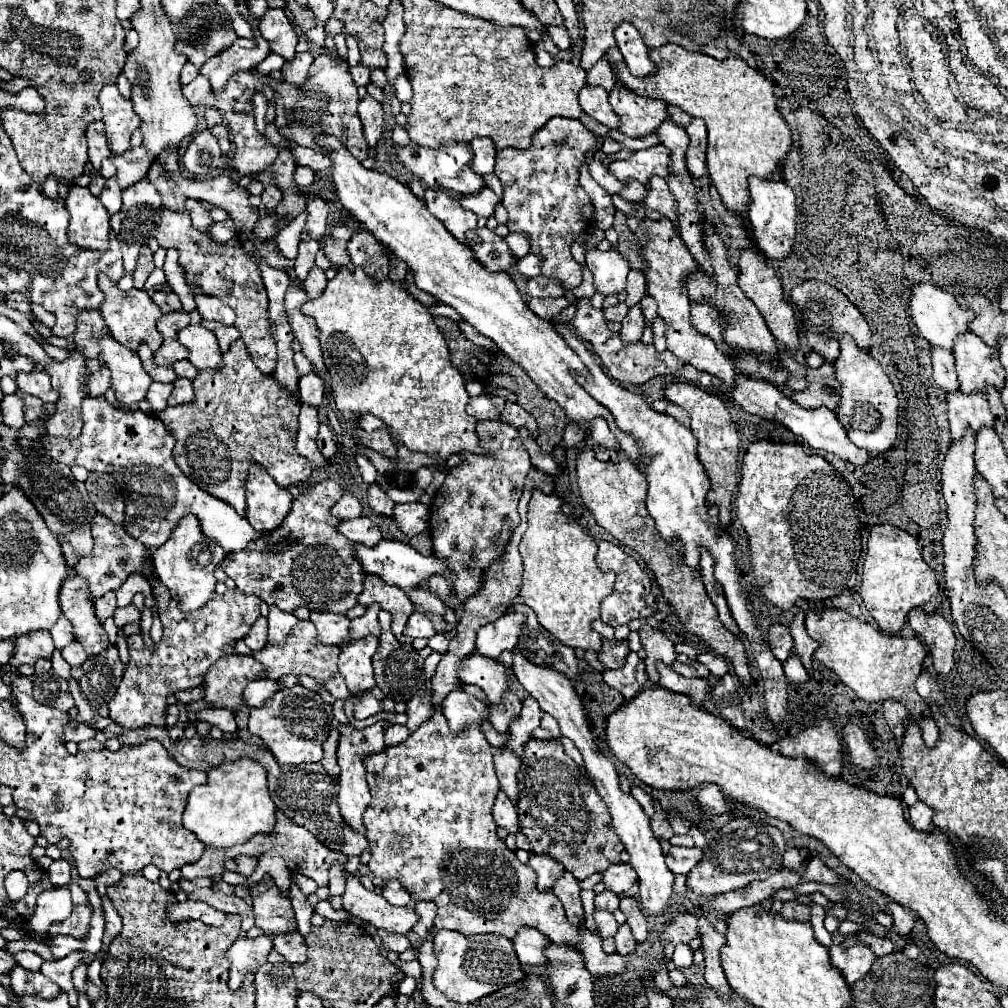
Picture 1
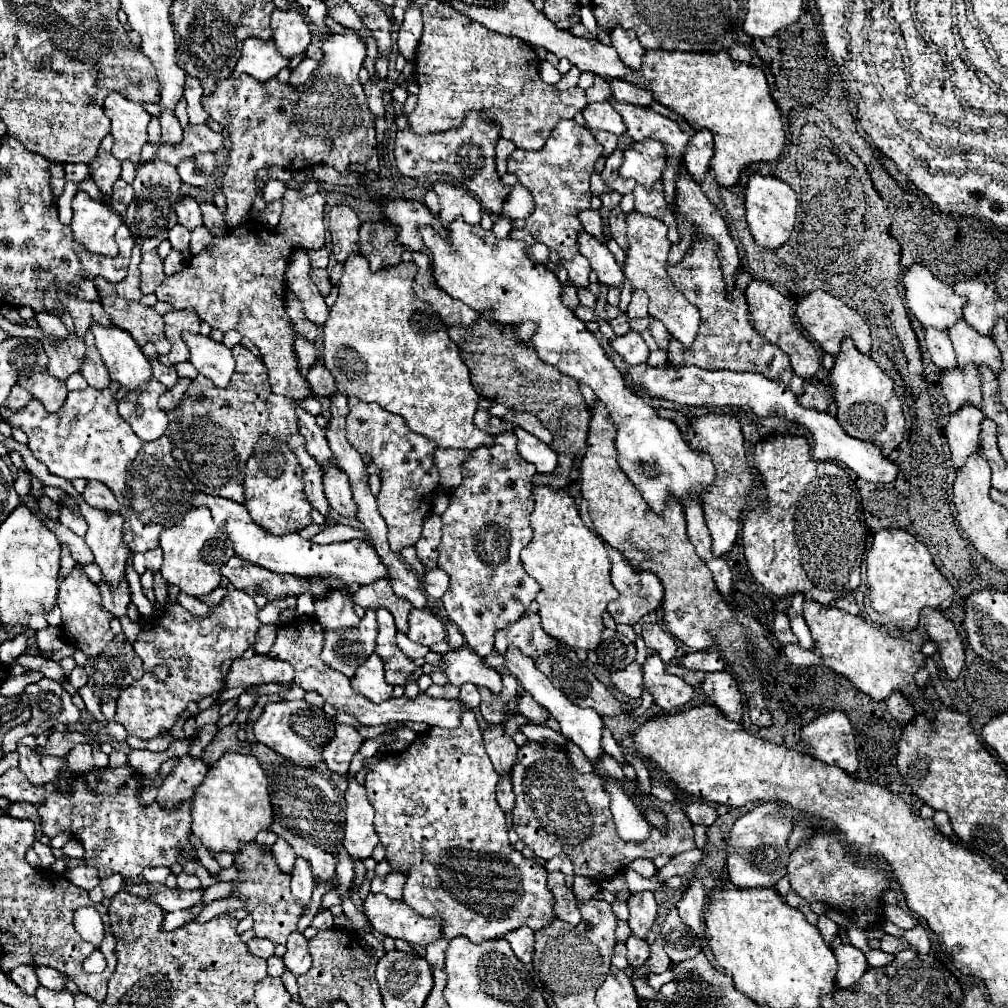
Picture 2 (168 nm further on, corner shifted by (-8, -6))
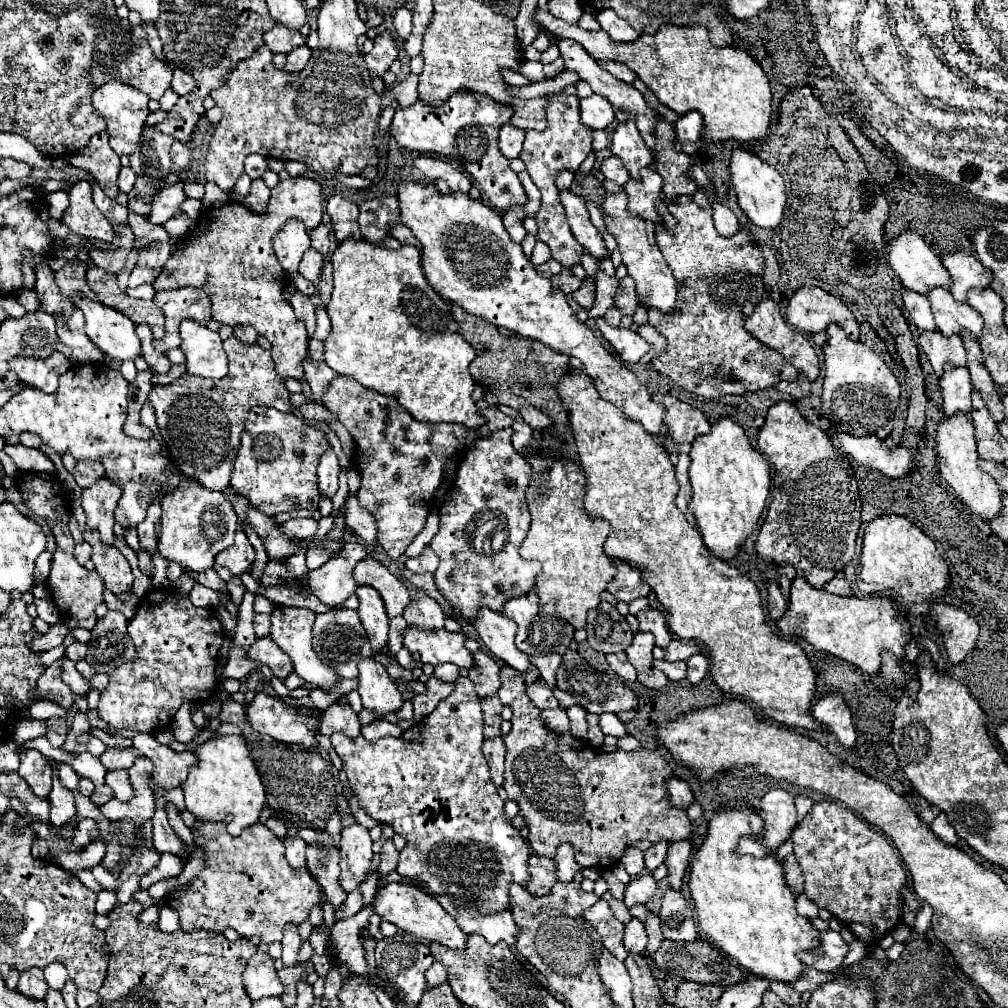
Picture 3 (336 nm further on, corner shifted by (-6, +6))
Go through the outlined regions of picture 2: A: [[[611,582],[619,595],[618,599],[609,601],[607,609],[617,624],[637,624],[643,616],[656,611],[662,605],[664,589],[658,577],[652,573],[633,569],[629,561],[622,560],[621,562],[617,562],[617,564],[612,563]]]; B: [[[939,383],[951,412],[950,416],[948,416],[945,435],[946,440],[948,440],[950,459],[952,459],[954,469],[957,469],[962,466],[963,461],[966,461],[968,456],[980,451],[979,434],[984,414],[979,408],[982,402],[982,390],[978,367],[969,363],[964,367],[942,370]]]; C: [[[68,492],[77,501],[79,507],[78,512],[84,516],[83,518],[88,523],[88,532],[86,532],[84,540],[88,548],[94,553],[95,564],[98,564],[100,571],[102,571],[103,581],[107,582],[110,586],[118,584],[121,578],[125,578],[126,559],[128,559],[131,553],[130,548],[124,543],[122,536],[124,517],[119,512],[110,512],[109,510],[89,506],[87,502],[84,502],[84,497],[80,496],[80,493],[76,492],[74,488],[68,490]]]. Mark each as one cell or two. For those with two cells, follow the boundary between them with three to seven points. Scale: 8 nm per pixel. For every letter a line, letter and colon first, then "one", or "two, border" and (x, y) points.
A: one
B: two, border (978, 407), (969, 402), (964, 402), (951, 413)
C: one

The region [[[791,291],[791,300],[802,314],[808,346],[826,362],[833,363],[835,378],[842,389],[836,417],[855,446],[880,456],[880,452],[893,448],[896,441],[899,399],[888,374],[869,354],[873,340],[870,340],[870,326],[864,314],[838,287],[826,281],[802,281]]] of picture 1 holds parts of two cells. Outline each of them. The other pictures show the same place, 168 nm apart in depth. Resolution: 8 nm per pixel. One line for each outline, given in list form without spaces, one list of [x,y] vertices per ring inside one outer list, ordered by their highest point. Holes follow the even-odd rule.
[[[806,280],[798,283],[791,290],[791,300],[802,314],[805,340],[812,351],[817,352],[828,363],[834,363],[840,356],[840,339],[849,334],[856,341],[858,348],[870,351],[873,340],[870,340],[870,326],[864,314],[852,304],[852,301],[838,290],[838,287],[821,280]]]
[[[844,334],[839,342],[840,356],[833,363],[835,378],[842,389],[836,417],[855,446],[880,456],[880,452],[893,448],[897,437],[899,399],[894,385],[880,362],[872,358],[869,351],[858,348],[852,336]]]

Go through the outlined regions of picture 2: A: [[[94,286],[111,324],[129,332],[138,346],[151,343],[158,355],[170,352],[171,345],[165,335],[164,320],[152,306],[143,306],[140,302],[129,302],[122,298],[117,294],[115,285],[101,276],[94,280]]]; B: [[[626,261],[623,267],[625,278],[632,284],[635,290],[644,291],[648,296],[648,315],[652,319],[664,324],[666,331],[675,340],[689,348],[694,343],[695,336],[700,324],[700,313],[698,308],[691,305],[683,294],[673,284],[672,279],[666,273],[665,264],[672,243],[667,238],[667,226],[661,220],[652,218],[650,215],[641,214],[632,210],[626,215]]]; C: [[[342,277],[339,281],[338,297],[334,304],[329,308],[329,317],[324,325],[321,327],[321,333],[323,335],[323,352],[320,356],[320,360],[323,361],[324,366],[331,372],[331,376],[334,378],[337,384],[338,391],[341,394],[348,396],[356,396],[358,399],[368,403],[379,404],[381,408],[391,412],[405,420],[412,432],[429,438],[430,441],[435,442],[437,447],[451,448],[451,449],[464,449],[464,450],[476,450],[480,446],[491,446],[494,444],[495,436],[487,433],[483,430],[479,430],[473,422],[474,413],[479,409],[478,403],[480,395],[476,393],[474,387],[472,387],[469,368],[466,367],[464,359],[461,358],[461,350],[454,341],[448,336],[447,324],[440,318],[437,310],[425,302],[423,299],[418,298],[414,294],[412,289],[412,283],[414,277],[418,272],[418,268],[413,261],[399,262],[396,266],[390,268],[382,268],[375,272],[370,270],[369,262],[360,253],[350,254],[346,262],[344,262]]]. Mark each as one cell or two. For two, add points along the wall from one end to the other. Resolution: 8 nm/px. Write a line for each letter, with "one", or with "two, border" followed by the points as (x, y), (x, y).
A: one
B: one
C: one

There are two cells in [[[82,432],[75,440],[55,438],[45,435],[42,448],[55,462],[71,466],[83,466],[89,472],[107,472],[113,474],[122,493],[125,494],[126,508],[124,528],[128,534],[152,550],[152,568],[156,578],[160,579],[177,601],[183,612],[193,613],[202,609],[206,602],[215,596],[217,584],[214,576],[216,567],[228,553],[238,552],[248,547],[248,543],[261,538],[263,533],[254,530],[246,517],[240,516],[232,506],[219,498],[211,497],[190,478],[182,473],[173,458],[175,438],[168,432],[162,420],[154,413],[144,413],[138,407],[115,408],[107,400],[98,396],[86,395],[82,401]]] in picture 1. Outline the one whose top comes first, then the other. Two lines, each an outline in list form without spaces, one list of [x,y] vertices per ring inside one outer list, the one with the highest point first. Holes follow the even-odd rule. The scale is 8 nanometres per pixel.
[[[86,395],[82,401],[82,420],[84,425],[82,432],[75,440],[66,440],[66,438],[55,438],[45,435],[42,448],[48,453],[55,462],[71,466],[83,466],[89,472],[107,472],[113,474],[122,493],[125,494],[126,508],[124,528],[128,534],[146,545],[148,549],[158,549],[174,528],[181,523],[182,518],[193,515],[198,519],[199,529],[202,529],[204,536],[210,538],[210,541],[216,542],[226,554],[238,552],[248,547],[248,543],[254,539],[261,538],[263,533],[254,530],[246,517],[240,516],[232,506],[226,502],[219,501],[219,498],[211,497],[204,490],[201,490],[197,484],[194,484],[190,478],[182,473],[173,458],[173,449],[175,438],[168,432],[162,420],[154,413],[144,413],[138,407],[135,408],[115,408],[107,400],[98,396],[91,398]]]
[[[188,515],[182,518],[181,523],[178,523],[162,546],[152,550],[151,572],[165,584],[180,610],[193,613],[193,610],[202,609],[202,606],[215,596],[217,581],[214,571],[221,562],[225,561],[225,556],[226,552],[222,546],[204,536],[202,529],[199,529],[198,519]]]

